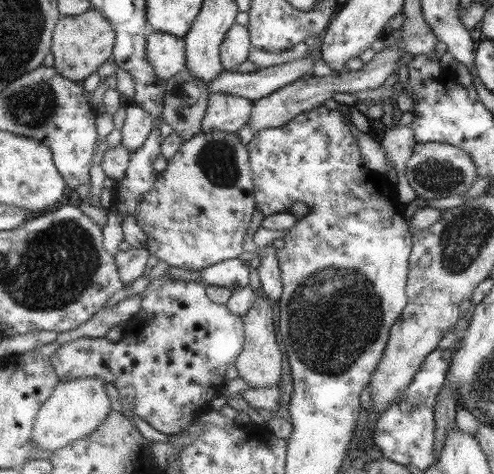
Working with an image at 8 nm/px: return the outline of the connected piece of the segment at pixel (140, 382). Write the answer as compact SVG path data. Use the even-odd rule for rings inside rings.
M158 277L150 282L140 295L142 297L141 309L137 312L136 317L132 318L132 320L124 326L124 334L119 341L110 341L105 337L88 337L64 343L64 345L51 356L52 366L56 368L56 372L58 372L58 376L62 378L62 382L82 378L100 378L100 380L106 380L106 382L112 384L119 391L120 402L124 408L138 415L156 430L169 436L176 435L183 432L186 427L194 422L194 418L197 418L194 414L196 414L198 410L202 410L204 406L210 404L210 400L214 400L214 398L218 397L218 394L222 394L222 386L216 386L216 384L224 384L224 382L226 382L226 372L228 372L228 368L230 368L232 364L236 364L238 357L242 354L242 351L244 351L247 339L245 330L246 320L244 317L232 312L227 305L214 302L207 294L207 287L204 286L204 284L200 284L200 282L172 281L172 278Z

